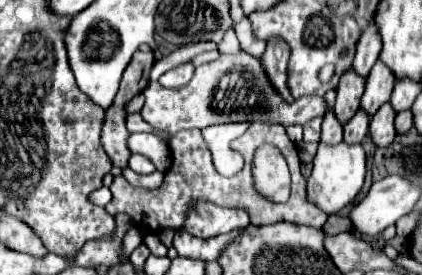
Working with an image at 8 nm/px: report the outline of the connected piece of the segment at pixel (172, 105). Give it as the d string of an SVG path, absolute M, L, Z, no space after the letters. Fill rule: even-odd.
M245 51L239 55L223 55L221 59L201 65L195 69L193 79L181 89L161 89L159 83L149 83L143 91L145 105L141 115L147 123L157 129L163 129L175 135L181 129L205 129L217 123L231 123L231 121L271 121L281 125L293 125L315 117L323 117L331 107L325 103L323 97L307 95L295 99L291 105L285 103L263 73L259 59L247 55ZM227 77L227 89L217 89L219 81Z

